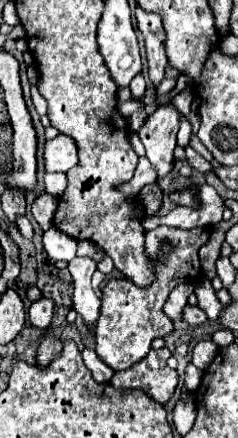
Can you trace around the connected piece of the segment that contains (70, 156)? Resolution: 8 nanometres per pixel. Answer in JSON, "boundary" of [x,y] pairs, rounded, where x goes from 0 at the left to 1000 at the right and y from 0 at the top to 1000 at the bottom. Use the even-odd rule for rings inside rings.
{"boundary":[[[248,306],[223,320],[197,320],[189,329],[189,384],[197,393],[290,393],[307,379],[324,379],[324,329],[298,311]]]}

